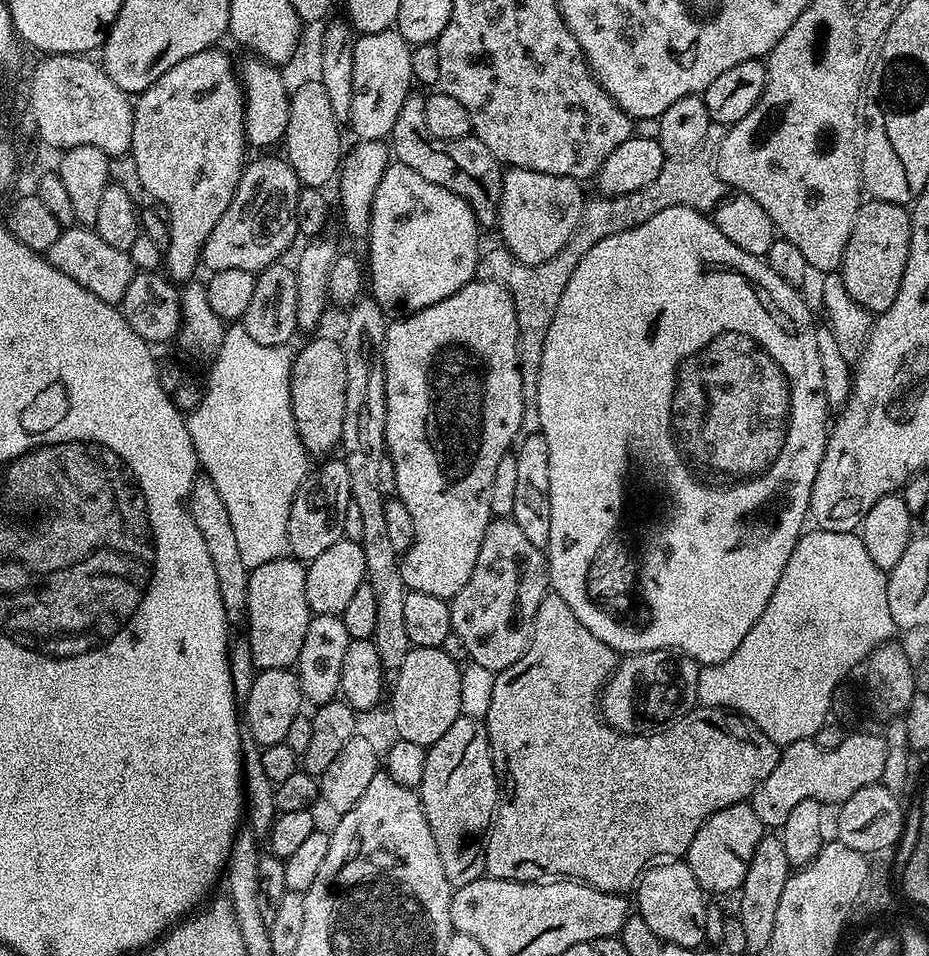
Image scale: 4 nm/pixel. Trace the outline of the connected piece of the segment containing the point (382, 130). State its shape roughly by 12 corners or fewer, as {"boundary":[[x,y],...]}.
{"boundary":[[395,30],[355,37],[347,123],[357,141],[391,137],[414,88]]}

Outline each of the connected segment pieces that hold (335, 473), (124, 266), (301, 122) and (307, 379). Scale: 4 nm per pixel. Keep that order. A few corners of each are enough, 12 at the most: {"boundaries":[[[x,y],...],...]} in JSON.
{"boundaries":[[[343,459],[309,471],[286,526],[295,559],[345,539],[353,504]],[[88,226],[63,229],[46,255],[66,278],[121,303],[138,269]],[[326,86],[290,94],[282,148],[303,187],[342,163]],[[339,339],[295,353],[292,413],[304,448],[339,445],[346,366]]]}

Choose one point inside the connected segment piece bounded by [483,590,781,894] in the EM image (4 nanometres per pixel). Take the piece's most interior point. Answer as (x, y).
(577, 799)

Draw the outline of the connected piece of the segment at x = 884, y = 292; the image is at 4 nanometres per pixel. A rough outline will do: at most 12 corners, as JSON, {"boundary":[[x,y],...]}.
{"boundary":[[861,203],[838,274],[885,312],[906,274],[905,205]]}

